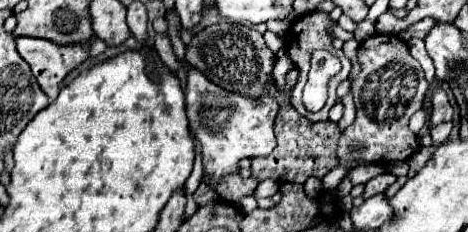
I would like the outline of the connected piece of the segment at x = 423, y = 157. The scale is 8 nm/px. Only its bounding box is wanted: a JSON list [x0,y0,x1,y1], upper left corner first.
[408,145,434,179]

